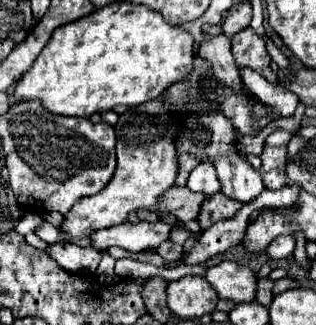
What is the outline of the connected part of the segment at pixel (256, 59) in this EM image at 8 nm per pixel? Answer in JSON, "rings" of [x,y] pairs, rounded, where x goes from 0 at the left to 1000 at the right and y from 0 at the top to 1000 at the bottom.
{"rings":[[[769,89],[737,114],[737,175],[750,212],[788,206],[832,231],[851,255],[877,262],[877,231],[858,218],[858,169],[845,163],[839,126],[794,89]]]}

